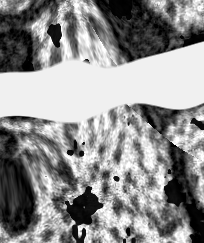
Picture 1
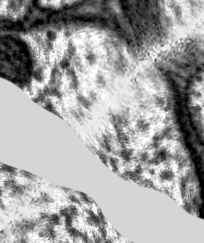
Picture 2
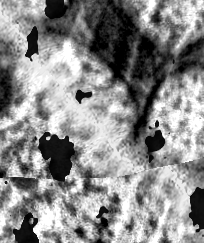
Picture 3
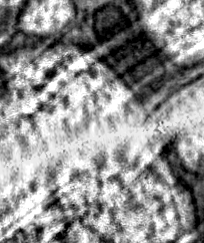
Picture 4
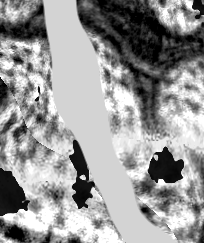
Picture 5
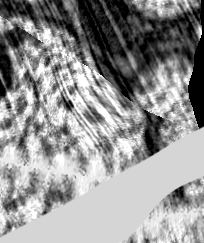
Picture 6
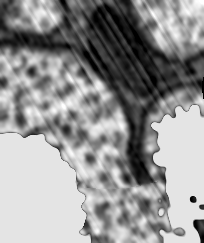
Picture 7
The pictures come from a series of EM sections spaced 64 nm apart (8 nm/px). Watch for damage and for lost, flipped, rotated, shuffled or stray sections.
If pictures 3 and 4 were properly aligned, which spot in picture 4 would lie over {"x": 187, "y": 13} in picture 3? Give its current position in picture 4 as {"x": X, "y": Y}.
{"x": 201, "y": 31}

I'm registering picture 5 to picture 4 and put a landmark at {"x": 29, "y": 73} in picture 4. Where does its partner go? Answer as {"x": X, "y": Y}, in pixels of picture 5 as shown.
{"x": 0, "y": 56}

